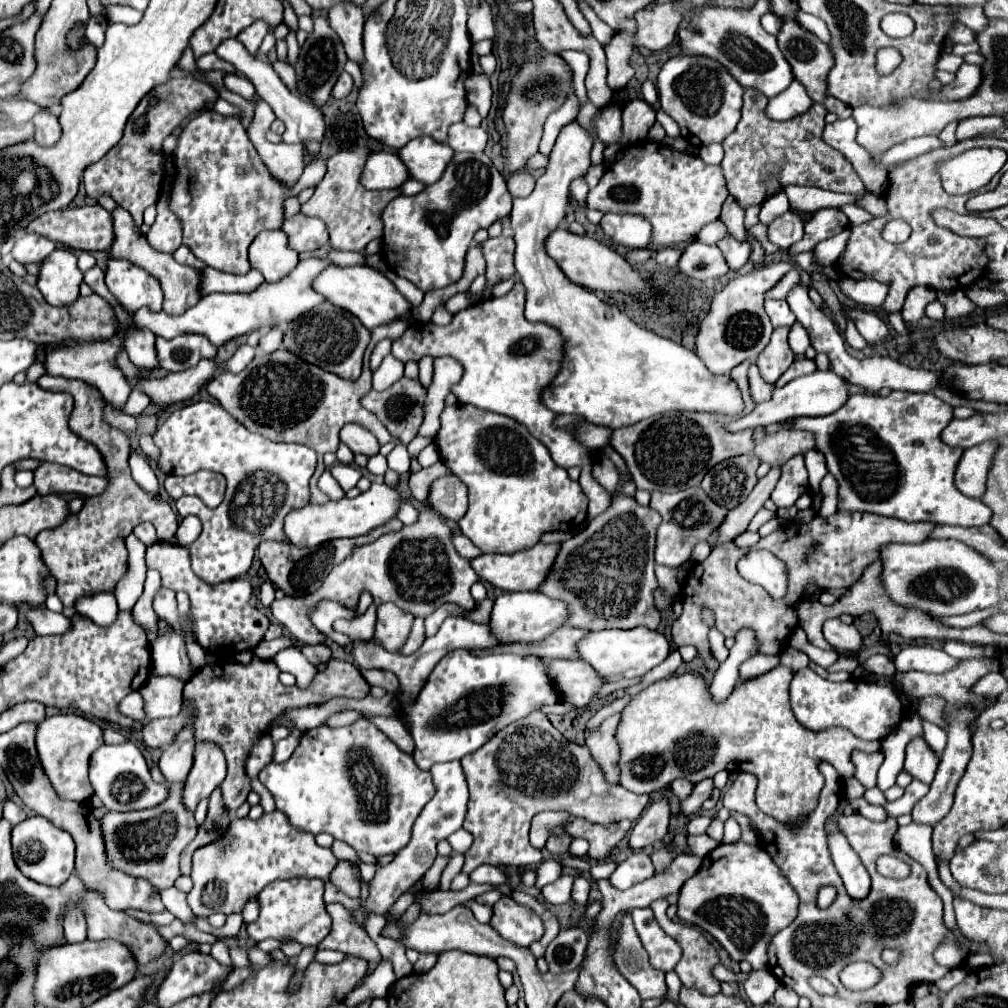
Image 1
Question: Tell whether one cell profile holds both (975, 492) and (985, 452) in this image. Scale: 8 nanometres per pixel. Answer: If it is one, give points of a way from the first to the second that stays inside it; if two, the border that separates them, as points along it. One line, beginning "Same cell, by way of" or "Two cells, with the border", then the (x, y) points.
Same cell, by way of (978, 472)

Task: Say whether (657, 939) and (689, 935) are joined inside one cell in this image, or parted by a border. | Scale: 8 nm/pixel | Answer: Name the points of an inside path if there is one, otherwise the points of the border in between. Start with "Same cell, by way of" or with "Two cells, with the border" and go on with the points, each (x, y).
Two cells, with the border (650, 907), (655, 920), (663, 929), (663, 932), (674, 938), (681, 947), (682, 956), (679, 962), (677, 962), (674, 971)

